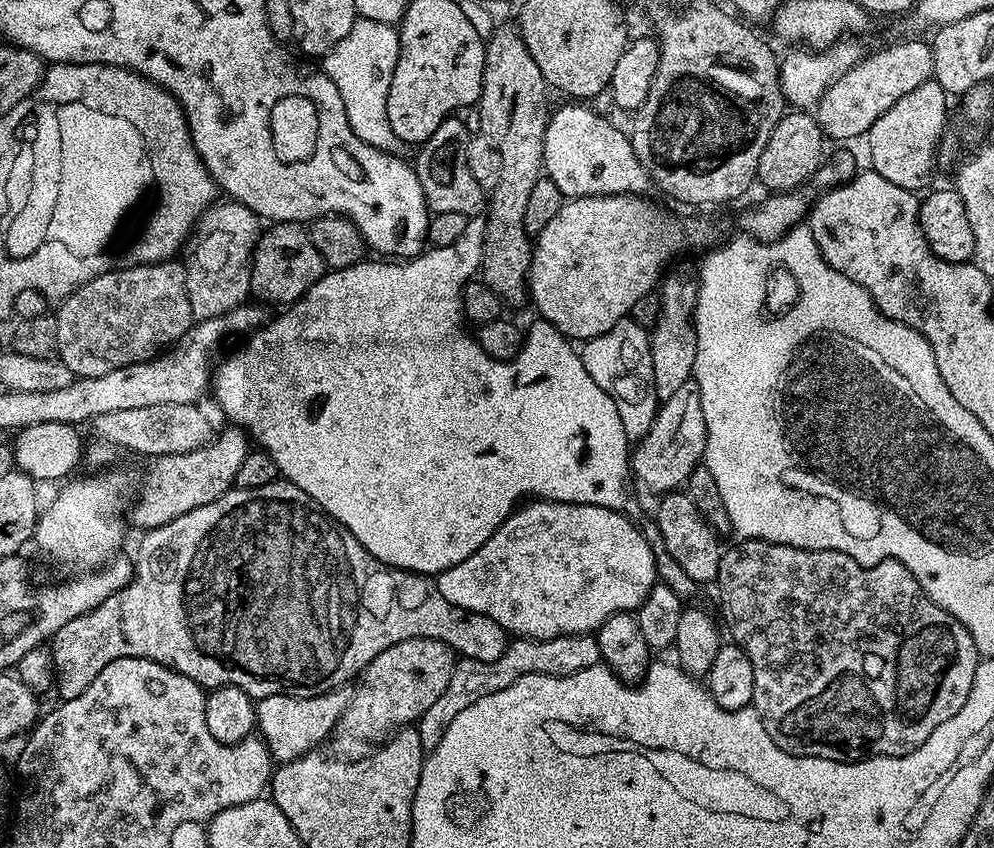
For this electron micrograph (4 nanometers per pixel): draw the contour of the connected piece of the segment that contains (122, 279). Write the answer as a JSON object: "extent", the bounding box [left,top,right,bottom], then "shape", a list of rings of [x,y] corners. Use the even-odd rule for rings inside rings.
{"extent":[54,259,194,378],"shape":[[[179,259],[161,260],[159,264],[136,264],[133,268],[115,268],[113,272],[107,272],[101,276],[96,276],[90,282],[86,282],[77,290],[64,297],[58,310],[55,309],[54,315],[58,322],[58,358],[66,366],[70,366],[73,377],[83,378],[86,376],[101,376],[110,374],[110,370],[118,370],[122,366],[130,366],[138,362],[146,362],[152,357],[161,355],[169,346],[181,340],[188,329],[192,327],[194,319],[190,306],[190,295],[187,294],[187,271],[185,265],[179,264]]]}

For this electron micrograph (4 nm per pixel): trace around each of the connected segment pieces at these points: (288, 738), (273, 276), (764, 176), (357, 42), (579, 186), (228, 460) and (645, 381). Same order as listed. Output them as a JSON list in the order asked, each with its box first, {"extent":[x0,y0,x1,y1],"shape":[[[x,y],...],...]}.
[{"extent":[256,687,352,764],"shape":[[[347,687],[336,688],[332,692],[310,698],[268,696],[256,704],[256,728],[264,743],[268,745],[273,761],[289,764],[320,746],[320,743],[337,729],[351,700],[352,692]]]},{"extent":[251,222,326,306],"shape":[[[276,222],[268,227],[261,231],[251,256],[251,291],[260,295],[261,301],[291,306],[306,294],[306,290],[310,290],[310,286],[314,286],[314,282],[324,277],[326,265],[322,254],[318,254],[314,242],[308,237],[308,228],[303,223]]]},{"extent":[756,110,826,193],"shape":[[[788,110],[774,126],[766,146],[762,146],[762,158],[758,158],[756,180],[768,187],[769,193],[791,192],[801,187],[804,179],[811,177],[822,162],[820,151],[826,145],[826,137],[820,130],[815,115],[808,110]]]},{"extent":[322,19,400,148],"shape":[[[357,19],[356,25],[338,42],[329,48],[322,60],[322,71],[338,86],[350,126],[368,144],[384,148],[397,143],[396,134],[387,114],[387,98],[394,66],[400,57],[400,33],[393,25]]]},{"extent":[544,102,650,198],"shape":[[[564,102],[560,109],[551,113],[548,129],[544,135],[544,172],[553,180],[568,198],[578,196],[623,196],[625,194],[644,194],[650,188],[650,177],[642,162],[634,154],[632,141],[624,136],[604,117],[599,116],[584,102]]]},{"extent":[132,426,250,530],"shape":[[[228,426],[224,433],[217,435],[213,443],[177,456],[158,456],[151,461],[140,497],[132,508],[132,520],[140,530],[166,526],[198,506],[206,506],[220,496],[225,496],[235,485],[236,475],[242,462],[246,462],[250,451],[250,437],[242,428]]]},{"extent":[582,318,658,441],"shape":[[[625,318],[608,332],[587,341],[582,348],[582,359],[590,378],[594,378],[594,382],[606,390],[614,406],[618,406],[618,418],[622,418],[622,430],[626,430],[629,441],[641,440],[650,430],[658,407],[649,333],[635,320]]]}]

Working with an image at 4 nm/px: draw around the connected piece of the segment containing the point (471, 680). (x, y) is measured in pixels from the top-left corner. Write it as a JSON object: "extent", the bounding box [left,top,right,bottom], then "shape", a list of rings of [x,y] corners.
{"extent":[418,634,601,750],"shape":[[[585,634],[583,636],[559,636],[553,640],[526,640],[516,638],[509,643],[508,648],[494,662],[478,662],[477,660],[461,659],[456,665],[450,678],[450,686],[440,695],[422,714],[418,721],[420,741],[425,750],[435,750],[438,742],[446,734],[450,722],[466,706],[478,702],[486,694],[494,694],[506,686],[510,686],[519,676],[530,674],[543,674],[544,676],[569,676],[575,672],[581,672],[587,668],[593,668],[595,664],[601,663],[600,641],[595,635]]]}

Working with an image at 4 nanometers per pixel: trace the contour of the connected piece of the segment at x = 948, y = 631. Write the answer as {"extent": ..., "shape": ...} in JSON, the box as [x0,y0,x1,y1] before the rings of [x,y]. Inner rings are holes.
{"extent":[720,540,978,762],"shape":[[[768,540],[739,541],[732,549],[725,551],[720,558],[720,612],[724,615],[723,627],[730,635],[731,643],[741,648],[750,658],[750,666],[754,666],[754,694],[751,707],[760,715],[762,726],[766,726],[766,734],[774,738],[774,742],[782,749],[795,756],[813,756],[827,760],[842,760],[851,762],[862,760],[869,756],[905,756],[930,734],[946,718],[954,718],[958,710],[966,702],[976,677],[978,653],[974,640],[958,622],[942,606],[938,606],[925,596],[922,586],[917,582],[910,570],[902,566],[897,560],[883,560],[877,564],[860,564],[850,554],[842,554],[838,550],[818,550],[817,548],[795,548],[789,544],[772,544]]]}

